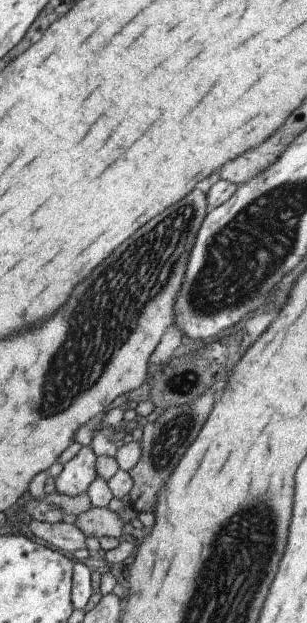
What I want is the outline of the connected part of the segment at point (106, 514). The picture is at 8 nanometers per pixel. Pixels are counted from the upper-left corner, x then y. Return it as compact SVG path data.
M93 507L89 511L77 515L74 526L84 533L85 537L94 537L98 540L105 536L118 539L124 533L124 524L125 522L121 521L118 515L115 515L111 510Z

